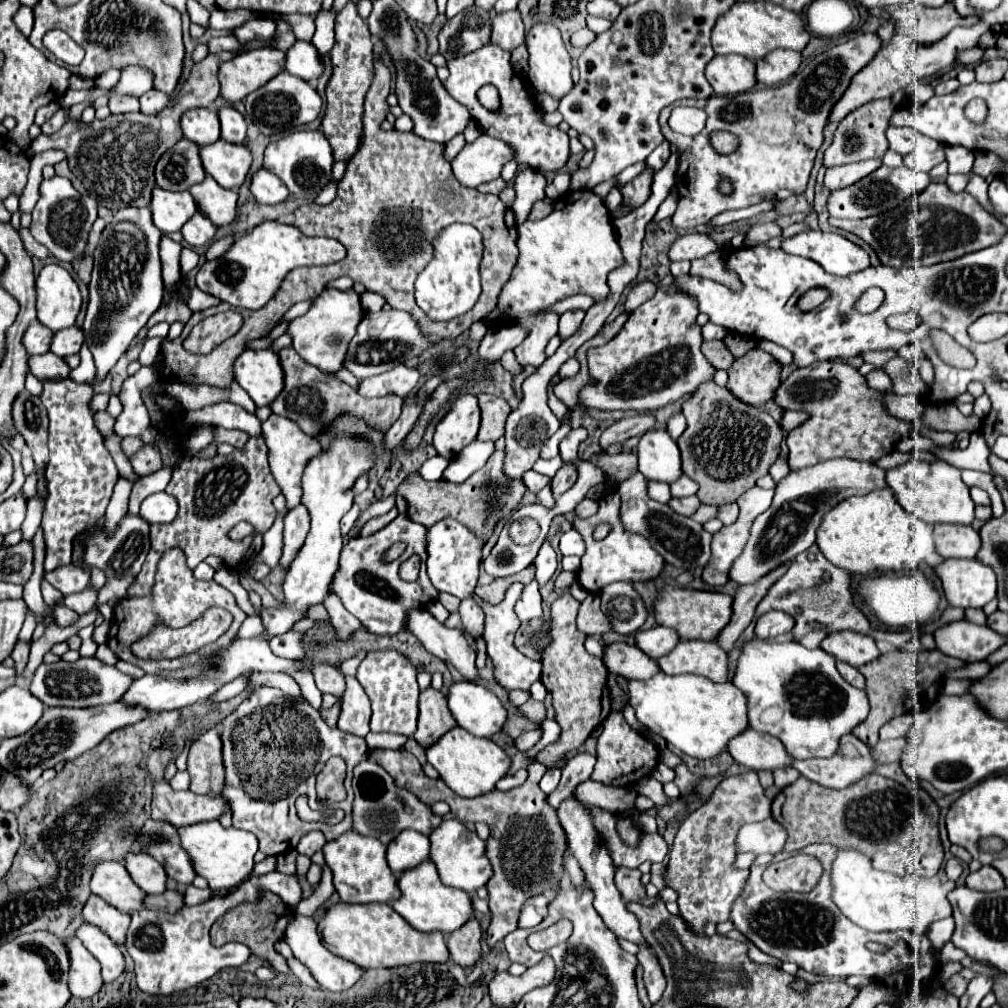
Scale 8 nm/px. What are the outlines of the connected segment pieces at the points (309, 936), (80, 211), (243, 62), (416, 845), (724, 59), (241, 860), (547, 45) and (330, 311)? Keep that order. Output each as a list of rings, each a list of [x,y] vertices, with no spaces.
[[[294,914],[294,920],[290,922],[290,928],[286,928],[286,936],[284,942],[290,946],[294,958],[298,958],[314,976],[314,980],[330,992],[344,992],[350,986],[356,984],[356,966],[344,958],[334,956],[332,952],[328,952],[322,944],[320,944],[320,936],[316,932],[316,922],[310,916],[302,916],[302,914]]]
[[[54,176],[50,180],[42,180],[40,184],[40,198],[32,210],[32,236],[44,244],[58,260],[72,262],[72,258],[80,256],[80,252],[86,246],[88,232],[92,228],[92,222],[98,216],[98,202],[90,196],[82,196],[68,178]]]
[[[258,48],[238,54],[236,58],[220,64],[222,96],[234,104],[244,100],[250,92],[258,90],[270,78],[284,70],[286,54],[272,48]]]
[[[400,832],[386,848],[386,860],[394,876],[400,876],[404,870],[418,866],[430,854],[430,840],[420,832]]]
[[[714,56],[706,66],[706,80],[718,96],[740,94],[754,88],[756,66],[742,56]]]
[[[218,820],[198,822],[186,828],[178,828],[180,846],[188,852],[192,868],[198,876],[206,878],[212,890],[230,888],[240,884],[254,868],[254,854],[258,852],[258,840],[254,834],[236,828],[224,828]]]
[[[534,24],[528,34],[526,34],[526,48],[528,48],[528,80],[534,84],[534,88],[538,92],[548,92],[554,98],[562,98],[564,94],[568,94],[572,90],[572,64],[570,64],[570,54],[564,46],[562,34],[556,26],[552,24]]]
[[[326,288],[312,304],[312,308],[300,316],[294,318],[288,326],[288,334],[292,336],[292,346],[294,350],[308,362],[318,366],[322,372],[336,374],[342,370],[342,360],[346,358],[346,348],[350,340],[354,338],[354,332],[358,324],[362,322],[362,304],[360,296],[356,290],[336,290],[336,288]]]

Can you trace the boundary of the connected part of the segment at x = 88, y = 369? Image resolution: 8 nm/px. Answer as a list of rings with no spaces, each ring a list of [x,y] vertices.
[[[84,344],[82,350],[80,350],[80,358],[82,358],[82,362],[80,362],[80,366],[78,366],[76,370],[70,372],[70,378],[74,378],[76,382],[88,384],[88,382],[92,382],[92,378],[94,378],[94,374],[96,374],[96,368],[94,368],[92,354],[90,354],[90,350],[86,348],[86,344]]]

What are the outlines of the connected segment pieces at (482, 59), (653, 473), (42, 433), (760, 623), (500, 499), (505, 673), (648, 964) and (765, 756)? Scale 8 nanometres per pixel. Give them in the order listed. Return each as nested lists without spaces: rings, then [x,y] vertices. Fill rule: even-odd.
[[[488,44],[472,54],[452,58],[446,66],[450,70],[450,76],[442,84],[448,90],[448,94],[468,108],[468,112],[480,124],[484,134],[512,144],[518,154],[516,156],[518,164],[520,162],[530,164],[538,172],[548,172],[548,170],[556,172],[556,170],[564,168],[564,164],[570,156],[568,134],[544,124],[544,110],[538,106],[534,96],[528,92],[526,80],[514,72],[514,66],[510,64],[510,52],[506,52],[504,48],[496,48],[496,44]],[[486,84],[496,86],[500,92],[502,104],[500,104],[498,112],[486,110],[476,98],[476,92]]]
[[[652,428],[638,442],[638,470],[648,480],[670,484],[682,474],[680,450],[664,428]]]
[[[28,390],[18,394],[14,402],[14,426],[32,450],[36,468],[44,468],[48,460],[48,416],[44,404]]]
[[[770,610],[756,620],[756,636],[766,638],[766,640],[774,640],[778,636],[784,636],[792,628],[794,628],[792,616],[788,616],[786,612],[778,612],[778,610]]]
[[[498,446],[494,454],[488,458],[488,462],[478,472],[474,472],[464,484],[452,484],[446,480],[426,482],[418,476],[410,476],[406,482],[400,484],[398,494],[404,496],[408,502],[408,516],[426,528],[442,518],[454,518],[472,532],[486,536],[496,528],[496,524],[504,516],[508,516],[518,506],[522,494],[526,492],[522,480],[516,482],[506,480],[506,476],[502,474],[502,460],[504,460],[504,448]]]
[[[512,584],[506,592],[506,598],[498,604],[498,606],[490,606],[490,604],[484,604],[482,610],[486,614],[486,628],[484,628],[484,640],[486,640],[486,646],[488,646],[488,656],[492,660],[492,666],[494,666],[494,678],[496,682],[502,686],[502,688],[518,688],[518,690],[524,690],[524,692],[530,692],[530,686],[540,680],[540,662],[534,662],[530,658],[526,658],[524,654],[520,654],[516,648],[514,648],[514,634],[520,626],[520,620],[514,612],[514,604],[516,600],[520,598],[522,594],[522,584]]]
[[[640,948],[638,962],[644,968],[644,984],[646,984],[646,990],[648,990],[648,998],[654,1004],[654,1002],[660,1000],[660,996],[664,994],[664,988],[666,988],[666,978],[662,974],[660,962],[646,948]]]
[[[752,728],[742,732],[742,736],[734,736],[728,752],[738,764],[750,770],[776,770],[792,764],[792,756],[778,738]]]

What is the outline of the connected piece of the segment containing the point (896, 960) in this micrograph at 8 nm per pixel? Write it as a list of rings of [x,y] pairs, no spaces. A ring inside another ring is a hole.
[[[812,844],[806,846],[802,850],[804,854],[810,854],[814,858],[820,860],[824,872],[820,876],[820,882],[814,886],[814,890],[800,894],[800,892],[776,892],[772,888],[768,888],[762,882],[762,872],[766,866],[752,866],[750,868],[750,876],[746,880],[746,888],[742,890],[742,896],[738,896],[738,900],[734,902],[734,908],[730,910],[730,922],[734,924],[736,930],[740,930],[754,946],[758,946],[762,952],[778,958],[780,962],[796,962],[802,970],[812,972],[812,974],[822,974],[822,976],[830,976],[830,978],[848,978],[854,974],[862,974],[862,976],[870,976],[870,978],[878,978],[884,980],[886,976],[894,974],[894,972],[902,972],[908,966],[918,966],[918,958],[914,954],[914,950],[902,940],[902,938],[894,938],[894,932],[868,932],[862,930],[860,926],[852,924],[830,900],[830,862],[834,860],[834,852],[836,848],[830,844]],[[866,942],[878,942],[888,946],[888,950],[884,954],[874,954],[866,948]]]

